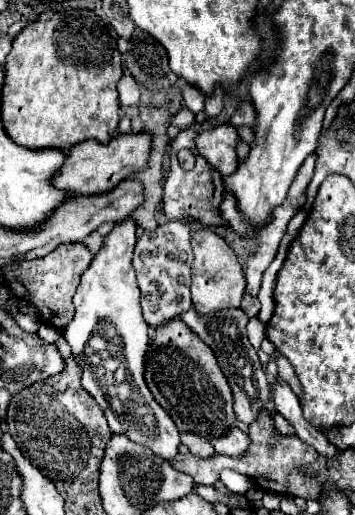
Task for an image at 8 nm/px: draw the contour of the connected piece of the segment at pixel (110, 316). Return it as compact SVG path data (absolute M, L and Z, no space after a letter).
M122 221L104 237L102 249L84 271L74 293L76 313L64 329L64 339L72 347L72 357L82 367L82 387L98 401L112 433L128 433L128 439L152 449L172 461L178 455L180 433L174 421L152 397L144 381L146 353L150 345L150 325L140 313L140 289L132 267L136 245L136 223Z

